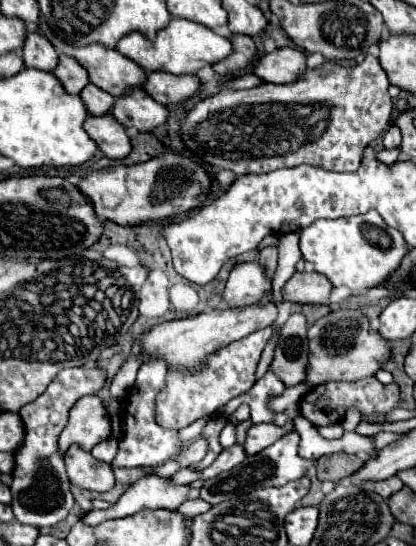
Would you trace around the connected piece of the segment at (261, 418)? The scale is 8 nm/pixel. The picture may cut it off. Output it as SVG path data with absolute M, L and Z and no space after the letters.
M266 372L264 378L260 378L250 388L250 392L246 392L242 396L242 400L248 402L248 406L252 410L252 422L254 424L258 424L258 422L272 422L276 412L270 408L270 400L274 396L282 394L282 392L284 392L284 384L272 372Z

